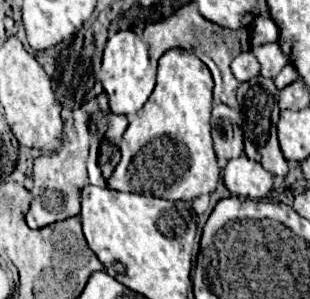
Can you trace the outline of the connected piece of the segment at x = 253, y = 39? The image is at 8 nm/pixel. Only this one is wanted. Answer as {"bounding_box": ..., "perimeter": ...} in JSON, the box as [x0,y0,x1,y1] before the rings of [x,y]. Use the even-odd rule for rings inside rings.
{"bounding_box":[250,17,278,47],"perimeter":[[[256,17],[250,25],[250,43],[252,47],[264,45],[264,43],[274,43],[278,41],[278,27],[272,19]]]}

